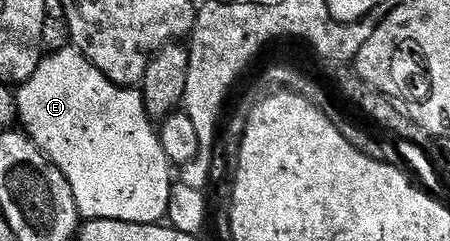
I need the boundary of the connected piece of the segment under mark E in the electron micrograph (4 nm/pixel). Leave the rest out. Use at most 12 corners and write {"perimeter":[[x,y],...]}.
{"perimeter":[[73,46],[17,85],[21,131],[86,220],[167,219],[137,87]]}

